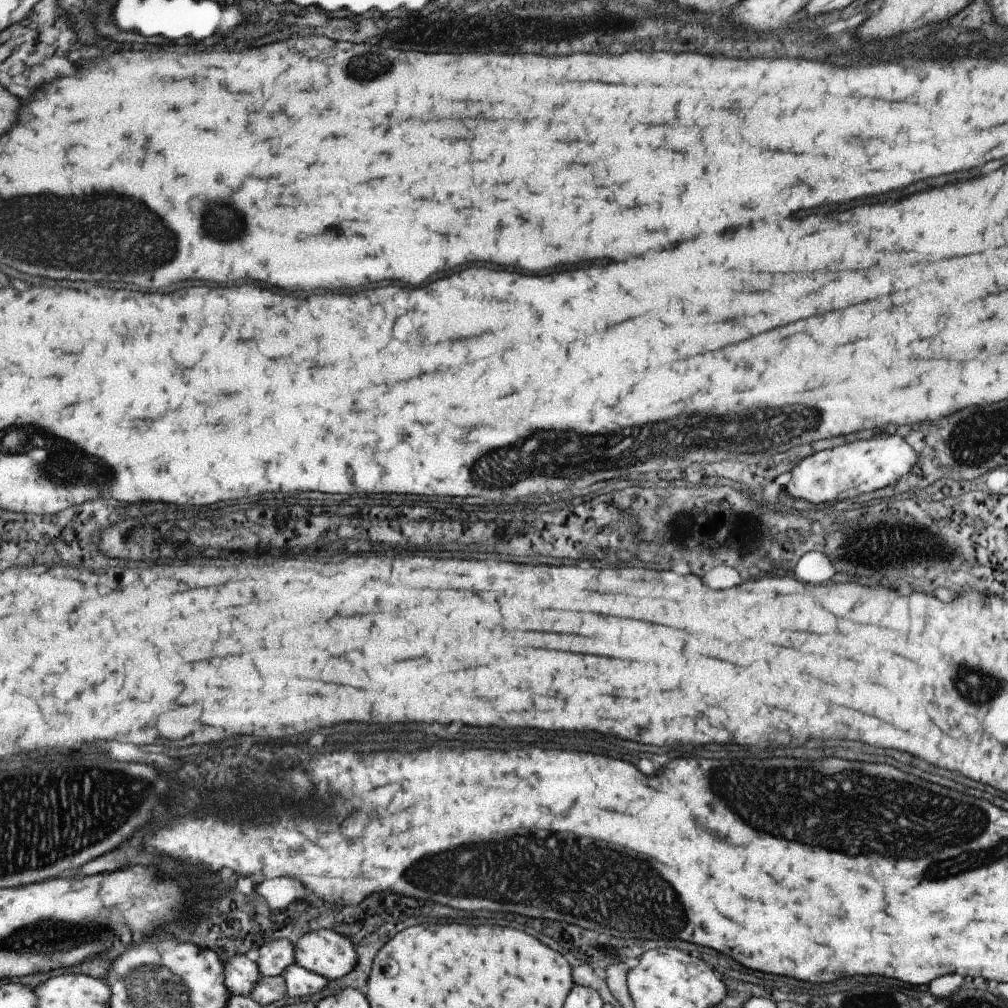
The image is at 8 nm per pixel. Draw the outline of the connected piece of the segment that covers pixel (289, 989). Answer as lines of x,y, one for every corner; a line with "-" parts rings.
295,963
284,969
281,975
285,979
286,991
284,996
293,998
303,998
303,996
315,994
326,987
328,983
328,979
325,977
297,966

